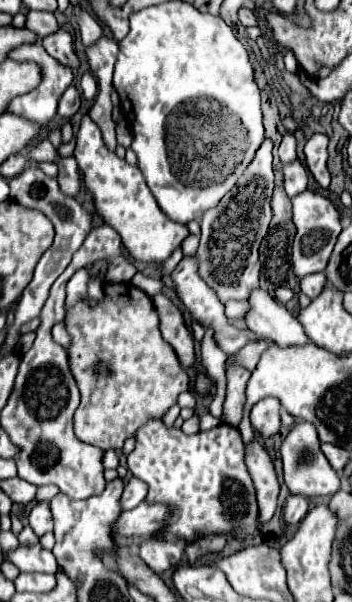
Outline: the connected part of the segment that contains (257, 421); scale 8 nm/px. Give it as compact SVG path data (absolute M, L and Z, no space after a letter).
M264 398L250 410L252 428L262 436L270 438L280 428L280 402L276 398Z

